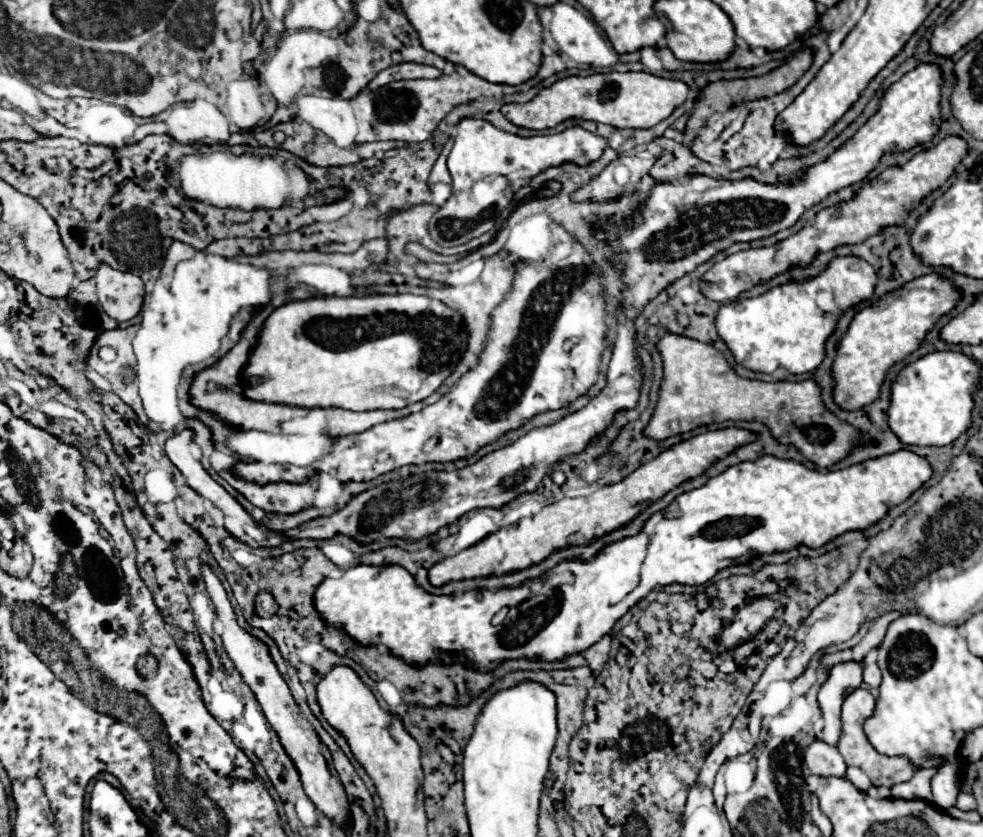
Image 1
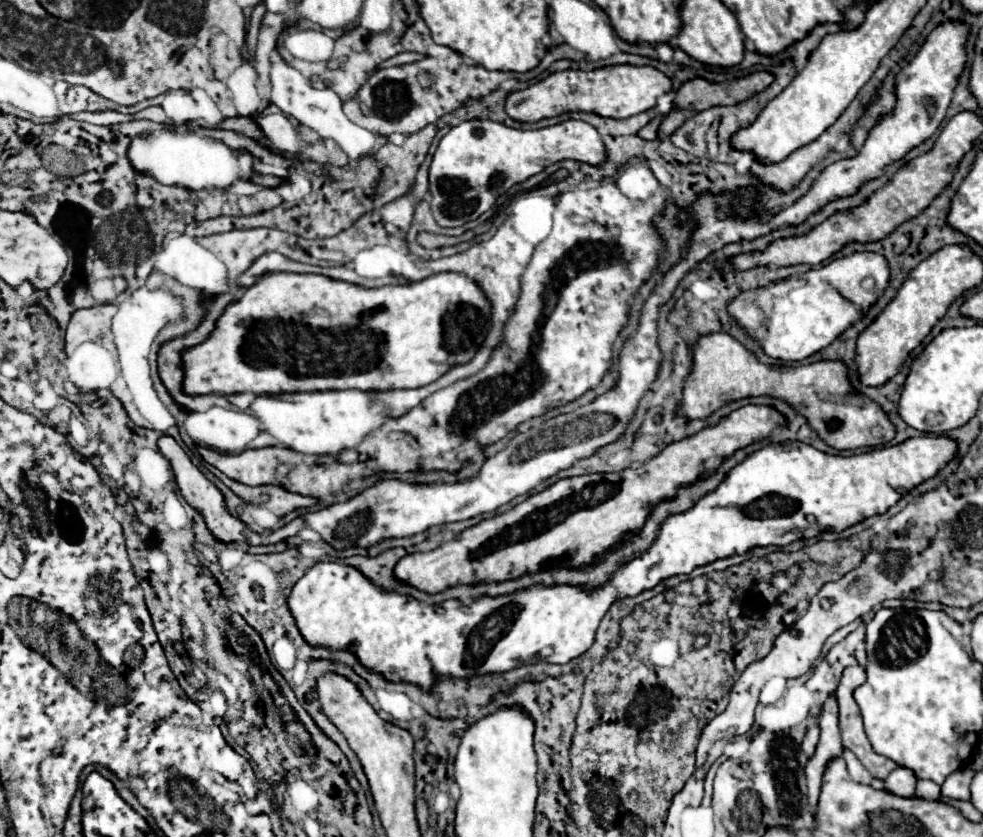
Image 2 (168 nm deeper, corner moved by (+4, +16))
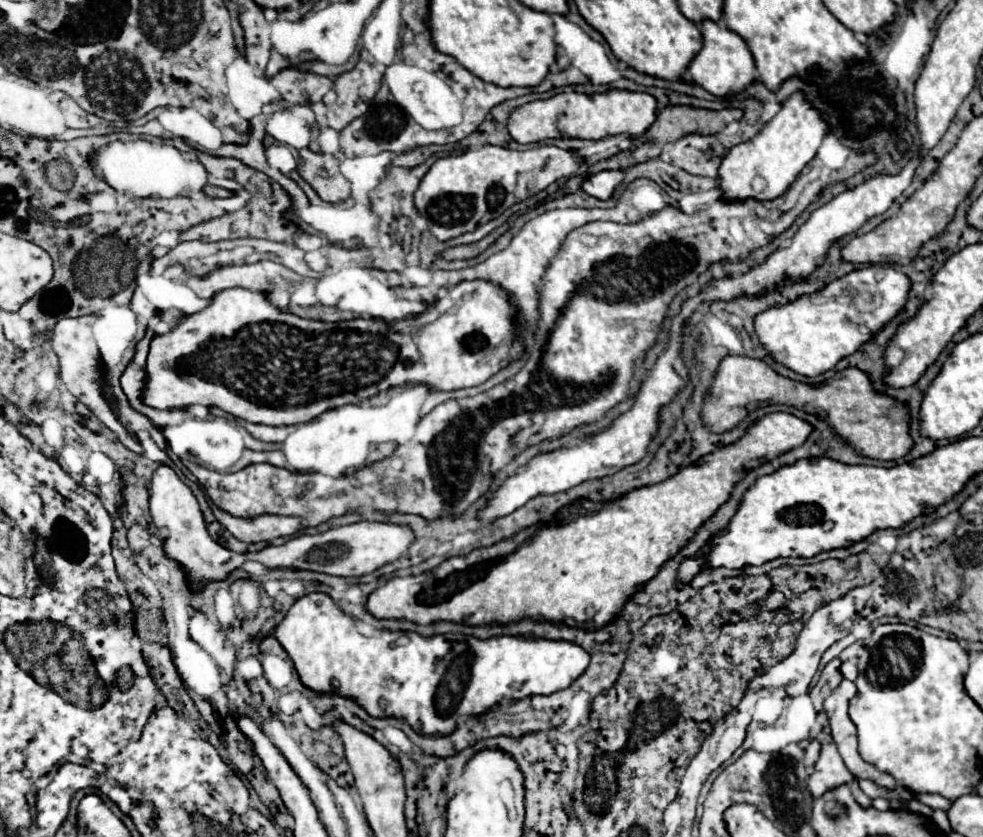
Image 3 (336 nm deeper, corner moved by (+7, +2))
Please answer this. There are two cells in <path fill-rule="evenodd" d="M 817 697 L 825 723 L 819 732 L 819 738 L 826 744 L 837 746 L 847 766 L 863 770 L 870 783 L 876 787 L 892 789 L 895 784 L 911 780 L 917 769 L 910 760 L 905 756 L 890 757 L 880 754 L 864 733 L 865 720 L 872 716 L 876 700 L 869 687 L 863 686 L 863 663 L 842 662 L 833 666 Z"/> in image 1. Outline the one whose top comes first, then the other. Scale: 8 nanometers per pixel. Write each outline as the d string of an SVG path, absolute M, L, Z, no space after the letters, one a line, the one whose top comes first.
M842 662L830 670L817 696L825 723L819 738L826 744L838 745L842 733L841 706L844 699L861 686L863 663Z
M861 686L856 688L854 692L850 693L847 698L844 699L844 703L841 706L841 722L842 722L842 733L840 741L838 742L838 752L842 754L844 761L847 766L855 766L863 770L870 783L873 786L880 786L892 789L895 784L901 784L911 780L917 769L905 756L884 756L880 754L864 733L865 720L869 716L872 716L874 712L874 705L876 700L870 693L869 687Z

